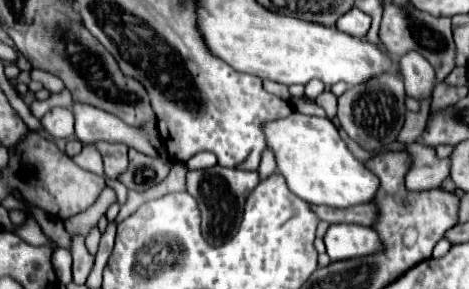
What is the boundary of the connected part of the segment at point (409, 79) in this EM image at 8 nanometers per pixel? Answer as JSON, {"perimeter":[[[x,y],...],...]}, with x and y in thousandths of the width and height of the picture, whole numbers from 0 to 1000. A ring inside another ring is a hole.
{"perimeter":[[[872,176],[859,197],[851,197],[851,239],[859,260],[859,287],[864,287],[864,322],[881,343],[898,343],[919,329],[923,294],[928,294],[928,266],[923,266],[923,232],[915,225],[915,211],[885,183]]]}

